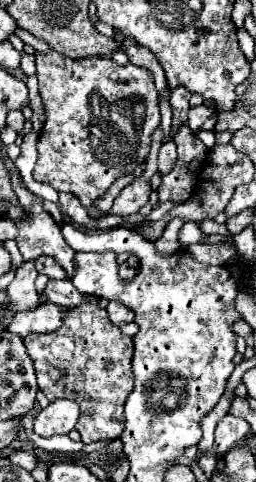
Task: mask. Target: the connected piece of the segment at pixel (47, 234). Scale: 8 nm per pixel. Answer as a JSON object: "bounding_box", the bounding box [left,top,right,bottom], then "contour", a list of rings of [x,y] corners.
{"bounding_box":[16,204,76,278],"contour":[[[40,204],[28,206],[26,212],[30,214],[28,222],[16,224],[18,226],[16,244],[24,260],[34,260],[34,254],[52,256],[66,270],[66,276],[72,278],[72,274],[76,272],[76,262],[72,262],[76,252],[62,238],[60,226]]]}

